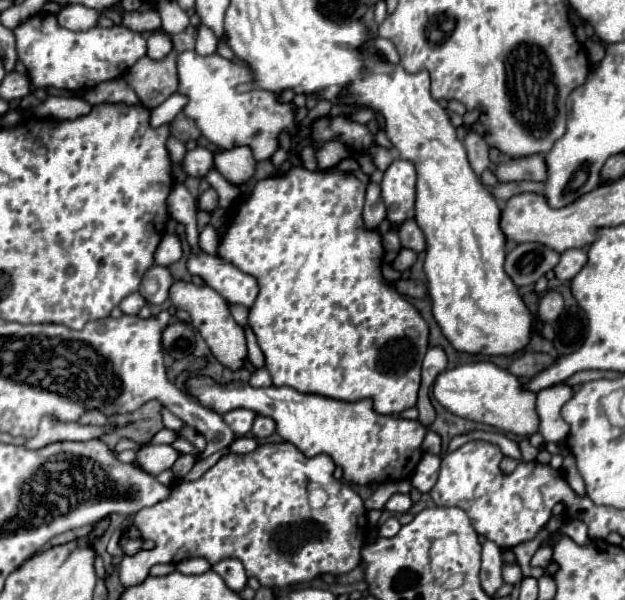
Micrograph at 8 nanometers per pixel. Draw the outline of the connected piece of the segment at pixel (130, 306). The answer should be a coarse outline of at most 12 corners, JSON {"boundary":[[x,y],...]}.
{"boundary":[[138,292],[120,302],[124,314],[136,316],[146,300]]}

